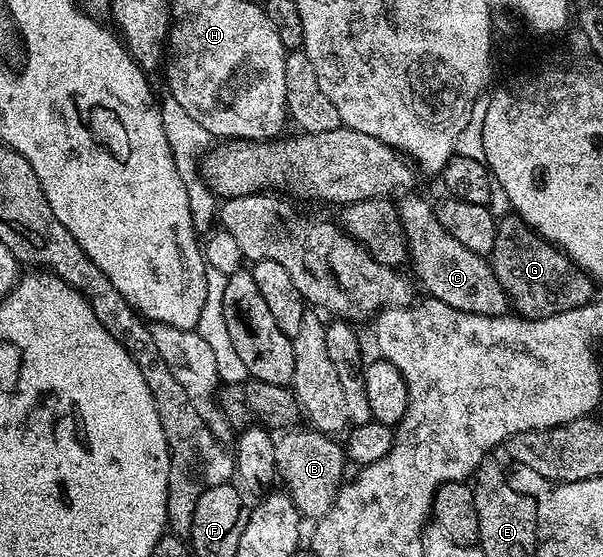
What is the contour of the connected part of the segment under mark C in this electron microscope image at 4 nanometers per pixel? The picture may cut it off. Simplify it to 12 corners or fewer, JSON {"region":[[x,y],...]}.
{"region":[[414,191],[396,204],[408,265],[456,311],[508,309],[489,260]]}

